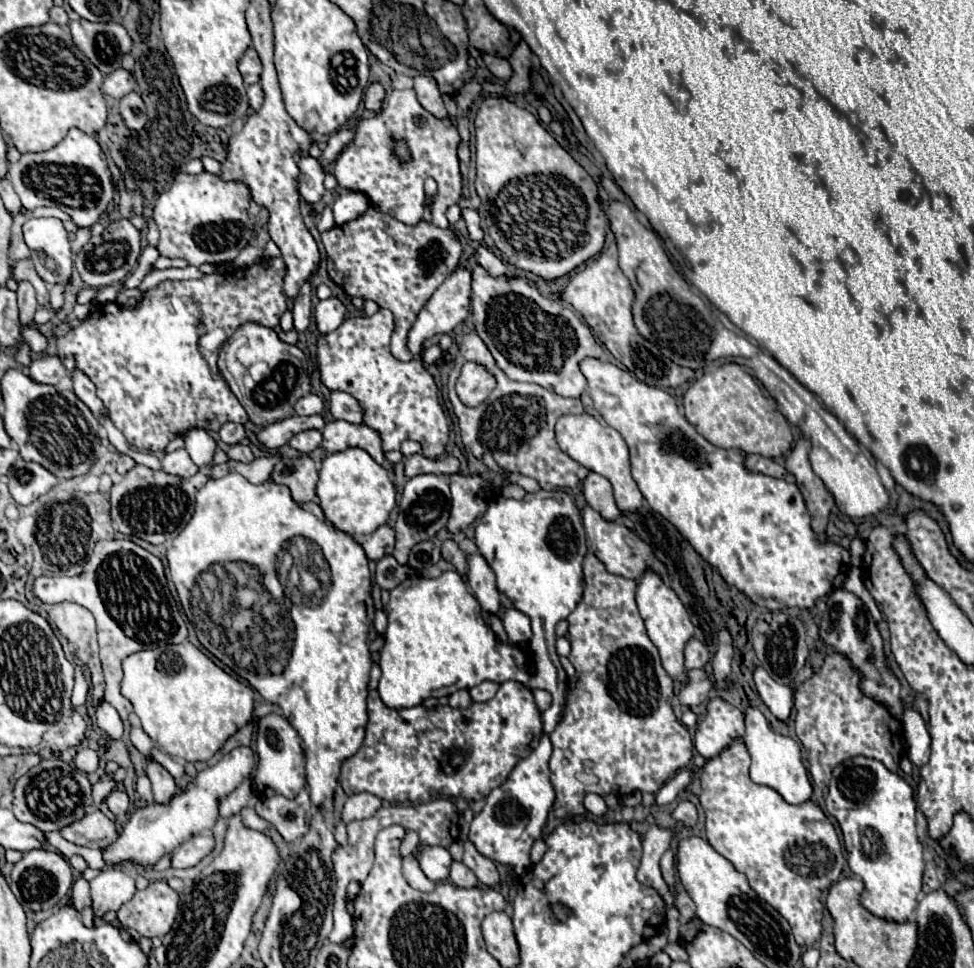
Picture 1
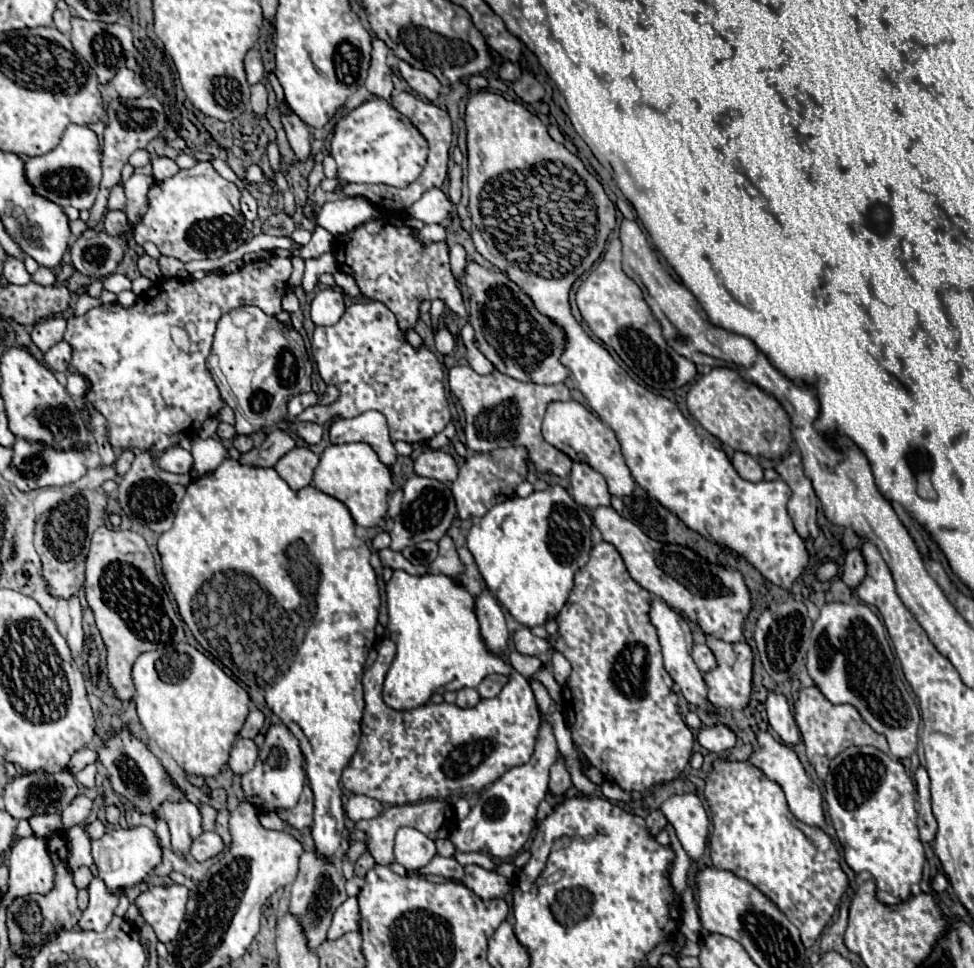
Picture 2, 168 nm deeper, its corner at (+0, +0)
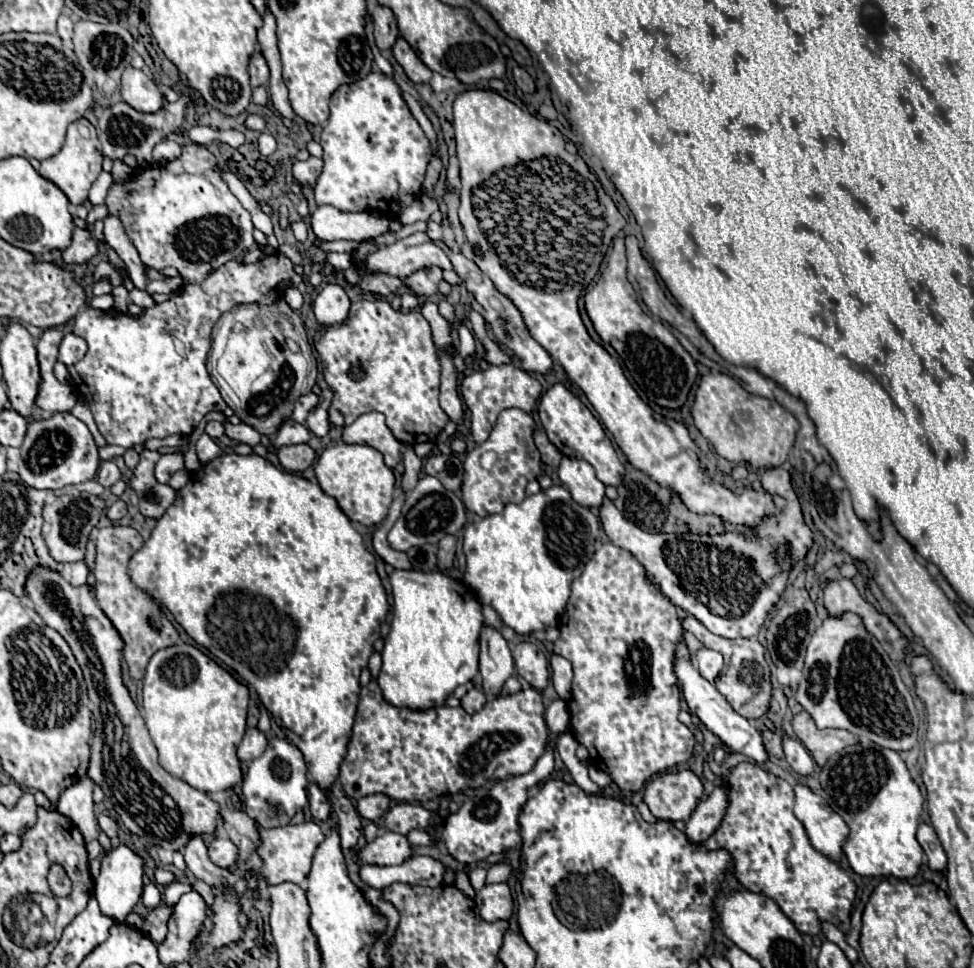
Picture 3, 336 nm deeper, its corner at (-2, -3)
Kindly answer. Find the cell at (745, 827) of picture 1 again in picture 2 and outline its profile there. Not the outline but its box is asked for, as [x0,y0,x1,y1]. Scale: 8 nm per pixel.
[704,761,848,947]

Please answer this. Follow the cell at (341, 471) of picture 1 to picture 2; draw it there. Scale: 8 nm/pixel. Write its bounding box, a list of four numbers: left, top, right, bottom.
[314,443,394,527]

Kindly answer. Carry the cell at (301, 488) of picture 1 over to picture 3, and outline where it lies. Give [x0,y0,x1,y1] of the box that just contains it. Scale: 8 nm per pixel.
[278,444,316,474]

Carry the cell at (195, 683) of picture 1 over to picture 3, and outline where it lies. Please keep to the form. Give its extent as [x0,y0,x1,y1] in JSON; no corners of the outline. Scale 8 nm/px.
[142,642,248,792]

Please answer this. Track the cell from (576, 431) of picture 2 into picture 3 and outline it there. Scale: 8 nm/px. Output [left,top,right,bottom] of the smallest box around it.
[538,384,626,486]

